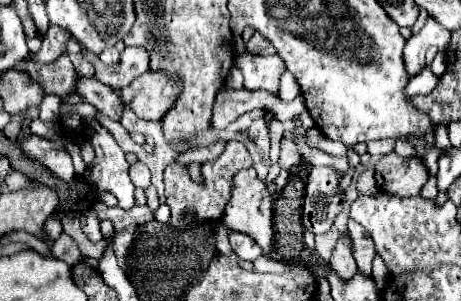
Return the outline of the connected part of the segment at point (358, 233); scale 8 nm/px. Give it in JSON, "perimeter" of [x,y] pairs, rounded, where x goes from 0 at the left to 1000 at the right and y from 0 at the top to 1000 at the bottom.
{"perimeter":[[[757,734],[753,754],[757,754],[753,761],[753,787],[761,801],[761,827],[766,827],[766,854],[774,867],[779,907],[805,920],[805,867],[813,854],[805,781],[783,748],[774,748],[770,734]]]}

